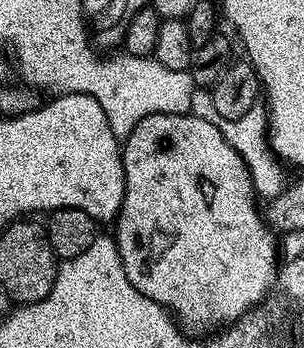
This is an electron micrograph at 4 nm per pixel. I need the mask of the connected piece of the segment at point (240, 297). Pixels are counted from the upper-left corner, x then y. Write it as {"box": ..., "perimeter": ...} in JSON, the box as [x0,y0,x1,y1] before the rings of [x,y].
{"box":[114,114,278,332],"perimeter":[[[194,114],[187,115],[151,115],[142,121],[128,134],[128,138],[123,140],[122,154],[124,156],[124,200],[120,206],[120,213],[114,220],[114,238],[116,248],[120,254],[122,265],[126,269],[126,277],[130,277],[130,285],[138,289],[146,297],[150,297],[156,303],[161,303],[178,320],[181,328],[189,332],[200,331],[203,327],[216,327],[221,325],[231,325],[237,319],[242,318],[249,311],[259,308],[260,303],[268,295],[268,290],[273,290],[278,279],[278,258],[276,259],[276,239],[277,232],[268,226],[263,214],[256,211],[258,196],[250,173],[238,157],[238,153],[222,137],[219,126],[210,121],[202,121],[202,117]]]}

